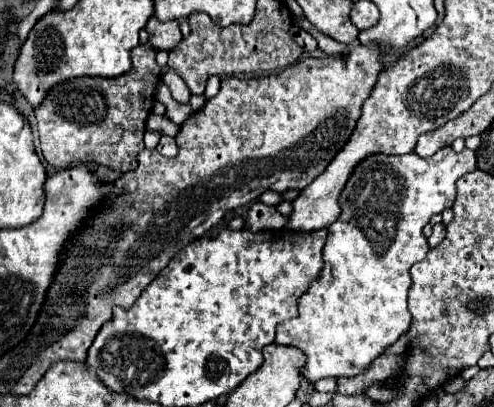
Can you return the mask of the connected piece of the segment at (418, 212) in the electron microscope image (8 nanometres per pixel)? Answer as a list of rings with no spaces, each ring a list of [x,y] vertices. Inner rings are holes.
[[[449,146],[441,148],[431,158],[419,158],[415,152],[403,156],[373,154],[355,168],[355,174],[349,178],[339,198],[341,216],[329,226],[321,278],[315,280],[299,300],[299,316],[283,322],[275,338],[275,344],[295,346],[305,354],[307,360],[301,368],[305,380],[313,384],[321,378],[351,378],[363,374],[375,358],[409,330],[413,320],[407,310],[407,292],[413,284],[409,268],[429,252],[427,238],[421,230],[433,214],[441,214],[445,208],[453,206],[457,198],[455,182],[473,170],[477,170],[475,152],[465,148],[457,154]]]

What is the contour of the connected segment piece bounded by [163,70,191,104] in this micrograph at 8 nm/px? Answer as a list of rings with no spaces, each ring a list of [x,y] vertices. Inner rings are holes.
[[[167,70],[167,72],[163,74],[163,82],[169,86],[171,96],[173,96],[177,102],[181,102],[181,104],[189,102],[191,92],[187,90],[187,84],[183,82],[183,78],[181,78],[175,70]]]

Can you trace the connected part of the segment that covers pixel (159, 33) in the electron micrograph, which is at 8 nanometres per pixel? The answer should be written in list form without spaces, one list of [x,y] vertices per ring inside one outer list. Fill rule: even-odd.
[[[151,16],[149,22],[147,22],[147,26],[145,26],[145,30],[149,32],[149,44],[153,48],[157,48],[157,50],[171,50],[183,38],[177,20],[159,22],[155,16]]]

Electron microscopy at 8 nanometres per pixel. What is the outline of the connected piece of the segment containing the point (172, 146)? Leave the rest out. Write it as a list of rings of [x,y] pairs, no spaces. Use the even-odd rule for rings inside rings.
[[[163,136],[161,140],[159,140],[159,146],[157,146],[157,150],[163,154],[163,156],[177,156],[177,142],[175,142],[175,138],[171,138],[171,136]]]

